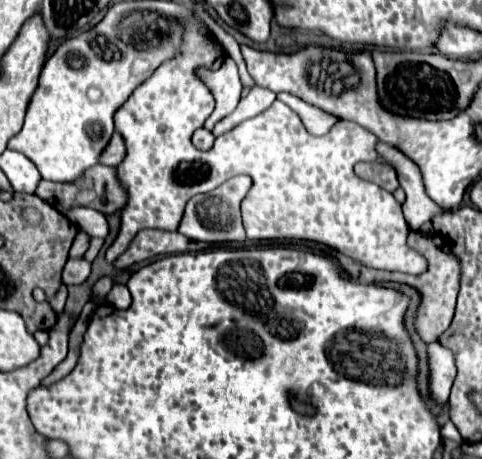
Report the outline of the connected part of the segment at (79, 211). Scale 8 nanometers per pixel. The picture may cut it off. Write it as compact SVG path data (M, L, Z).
M75 208L73 212L65 214L77 228L85 230L89 236L97 238L107 238L109 234L109 224L105 216L93 208Z

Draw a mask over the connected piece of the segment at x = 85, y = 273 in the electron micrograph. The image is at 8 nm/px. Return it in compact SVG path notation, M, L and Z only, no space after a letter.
M79 258L79 260L69 260L65 264L65 270L63 270L63 280L66 283L83 283L89 277L89 272L91 272L91 262Z

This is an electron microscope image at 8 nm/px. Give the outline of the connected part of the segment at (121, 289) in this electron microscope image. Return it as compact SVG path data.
M114 284L111 291L106 296L107 302L118 310L129 308L132 302L131 294L126 285Z

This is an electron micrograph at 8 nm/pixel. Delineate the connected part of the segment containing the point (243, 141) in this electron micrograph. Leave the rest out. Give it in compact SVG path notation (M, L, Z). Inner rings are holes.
M195 28L183 36L183 52L175 60L163 62L149 80L145 80L135 92L129 96L127 104L119 108L119 114L115 114L115 128L121 132L127 144L127 156L123 164L117 166L119 180L125 186L129 194L129 202L123 208L121 214L121 230L117 240L107 248L107 262L113 264L117 256L121 256L127 246L133 242L139 230L145 228L159 228L159 230L177 230L185 204L199 192L211 192L211 188L223 184L231 176L247 174L253 180L253 186L241 202L241 215L246 237L249 240L274 240L282 241L283 238L301 238L301 240L313 240L327 244L339 252L345 252L347 256L363 262L371 268L381 270L395 270L395 272L407 272L407 274L423 274L427 270L427 258L419 254L417 250L409 248L407 234L409 226L403 218L401 204L393 198L393 194L385 192L383 188L369 184L365 180L359 180L353 172L353 166L357 162L379 162L387 164L385 158L379 156L377 144L379 140L361 128L355 122L349 120L337 120L335 126L325 136L311 136L299 116L283 102L275 100L265 112L259 116L245 120L243 124L235 126L227 134L219 136L211 150L201 152L191 144L191 134L203 126L203 122L211 116L215 108L213 94L203 84L201 78L197 78L197 68L209 68L217 70L223 60L227 58L225 50L211 42Z

